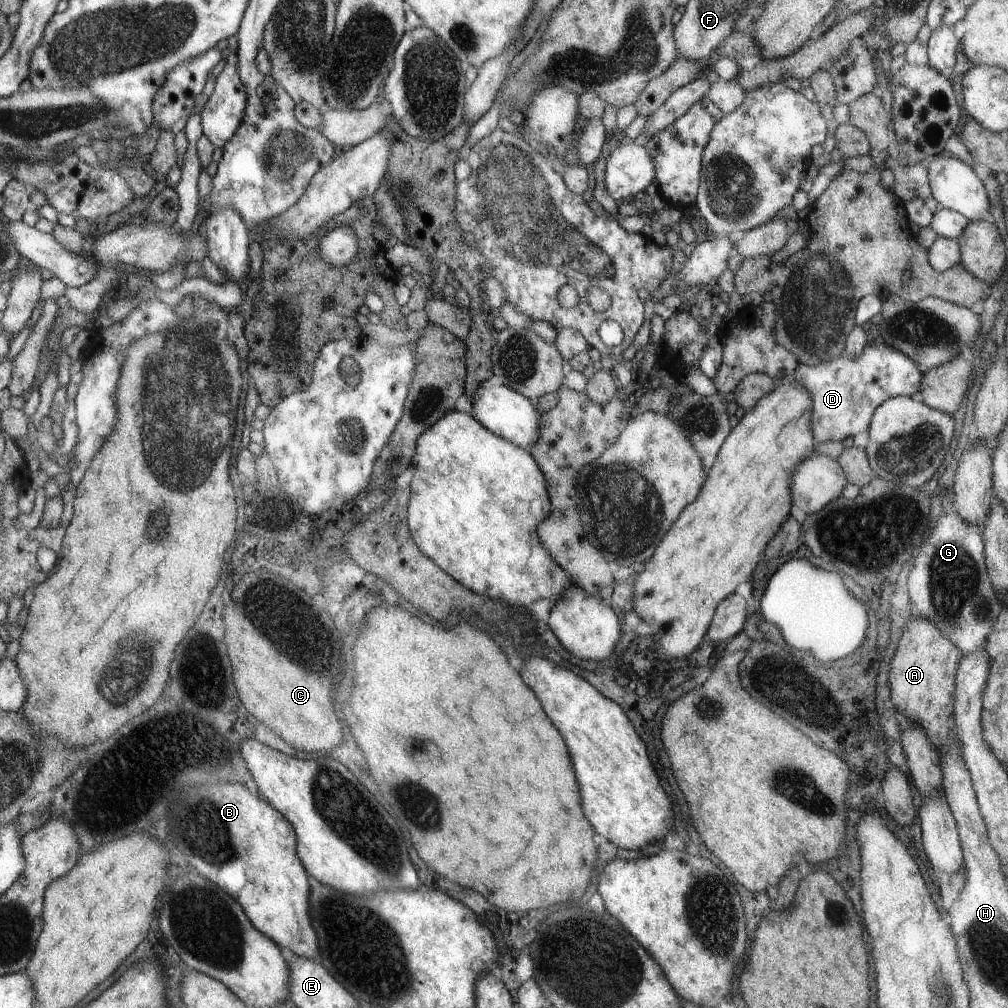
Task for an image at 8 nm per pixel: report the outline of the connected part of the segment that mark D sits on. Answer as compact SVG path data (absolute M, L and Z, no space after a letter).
M879 337L873 342L866 342L857 358L849 358L847 354L842 353L833 360L817 365L799 363L799 366L793 370L790 381L803 385L812 396L812 434L816 442L825 442L826 440L842 441L858 432L867 432L872 415L885 399L894 396L917 397L922 378L923 374L917 370L916 362L911 357L905 356L903 352L897 352L893 345L887 344Z

